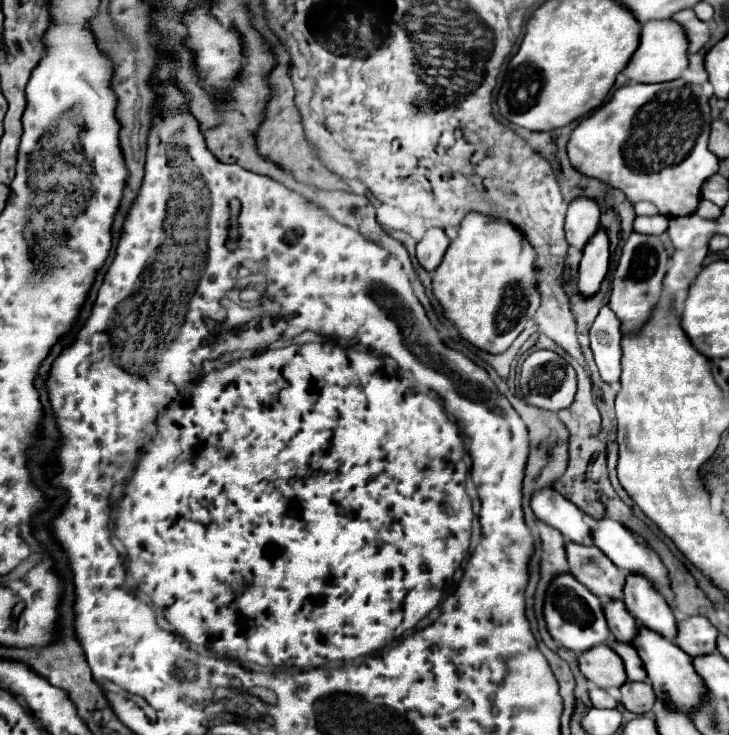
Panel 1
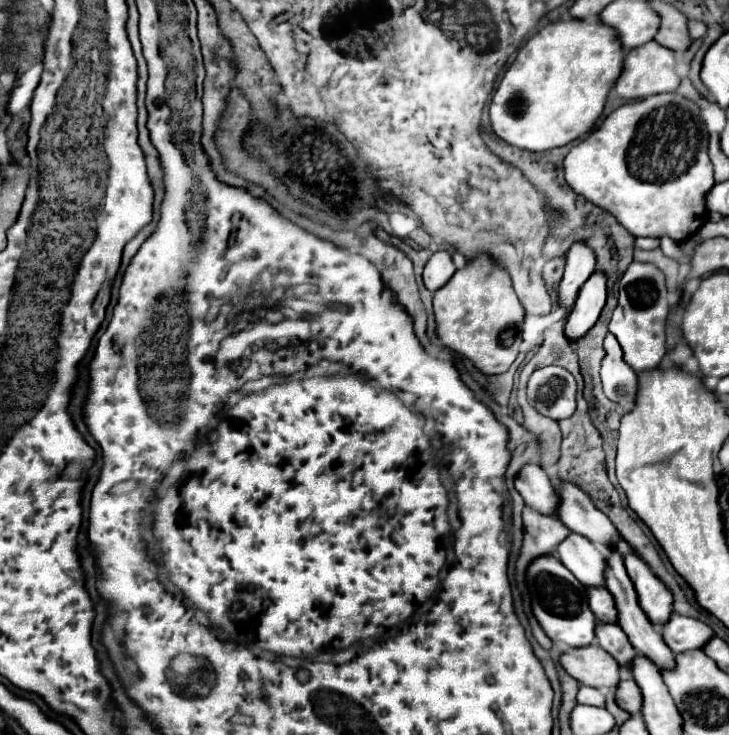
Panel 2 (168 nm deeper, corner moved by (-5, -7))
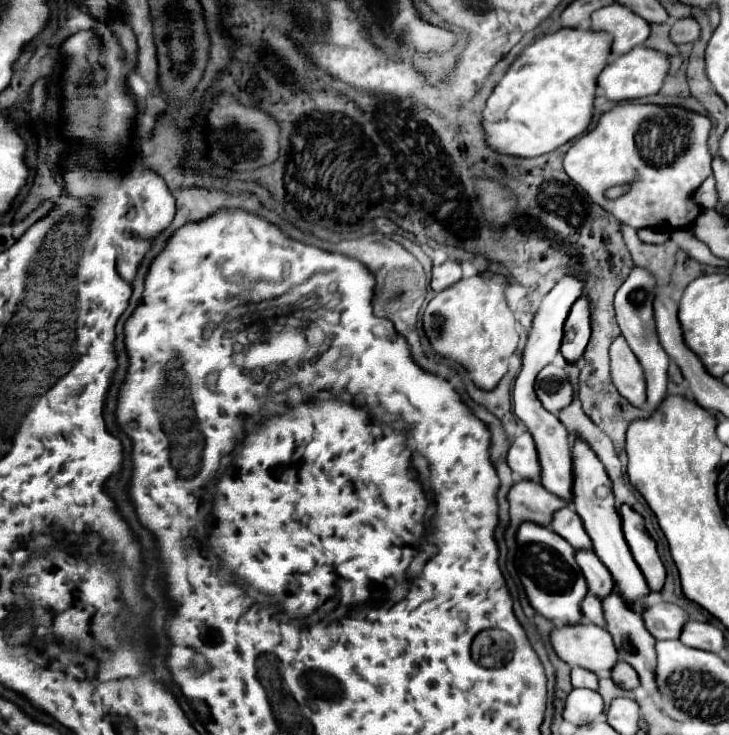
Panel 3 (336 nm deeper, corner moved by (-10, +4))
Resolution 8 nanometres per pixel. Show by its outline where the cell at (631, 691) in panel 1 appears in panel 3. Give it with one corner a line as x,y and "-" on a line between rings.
618,662
614,668
612,668
612,680
620,686
620,688
626,688
626,690
634,690
640,680
638,680
638,674
634,672
634,668
630,668
630,664
626,662

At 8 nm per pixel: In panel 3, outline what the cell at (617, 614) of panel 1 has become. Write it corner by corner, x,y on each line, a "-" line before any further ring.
592,550
590,552
576,552
574,558
576,558
576,564
580,566
580,570
586,578
588,590
592,594
602,598
614,590
614,580
610,576
608,568
598,560
598,556

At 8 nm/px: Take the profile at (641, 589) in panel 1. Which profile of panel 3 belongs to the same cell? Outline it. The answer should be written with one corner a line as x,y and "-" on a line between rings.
624,504
618,508
618,514
622,520
622,532
624,532
626,544
632,552
634,562
638,564
640,572
644,574
648,588
652,592
660,592
664,586
664,580
666,580
666,572
664,572
662,560
658,558
656,542
648,534
642,516
638,512
634,512
634,508

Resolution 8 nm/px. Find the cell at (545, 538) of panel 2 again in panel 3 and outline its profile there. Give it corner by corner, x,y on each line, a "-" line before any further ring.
520,480
508,492
510,502
510,532
518,528
520,522
530,520
542,526
550,524
556,510
566,506
566,502
542,488
538,480

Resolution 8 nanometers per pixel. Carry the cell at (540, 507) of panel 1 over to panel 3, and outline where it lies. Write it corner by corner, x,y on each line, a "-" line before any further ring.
528,432
514,438
514,442
508,448
508,466
514,472
516,478
540,478
540,466
538,466
538,454
534,440

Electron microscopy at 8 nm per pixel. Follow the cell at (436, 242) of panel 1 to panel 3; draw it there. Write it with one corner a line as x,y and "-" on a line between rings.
450,260
450,262
444,262
442,266
434,266
432,268
432,282
430,282
430,288
434,292
442,292
446,288
450,288
452,284
456,284
458,280
462,278
462,268
458,262

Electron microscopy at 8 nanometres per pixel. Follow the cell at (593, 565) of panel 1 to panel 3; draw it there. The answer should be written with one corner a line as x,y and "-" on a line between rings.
564,506
558,512
554,512
552,530
560,534
566,542
570,542
574,548
592,548
592,542
584,530
584,524
572,506

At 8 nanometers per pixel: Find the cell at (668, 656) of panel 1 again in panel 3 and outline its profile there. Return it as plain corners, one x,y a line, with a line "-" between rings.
576,436
574,446
572,446
572,472
574,472
574,484
572,484
574,510
578,512
578,516
584,522
584,528
592,540
596,556
610,570
610,574
618,586
618,592
622,592
622,596
628,604
634,604
636,598
646,596
650,590
648,590
648,584
646,584
642,572
638,570
638,566
630,554
630,548
624,540
622,522
620,522
620,516
616,512
610,478
608,478
602,462
598,460
596,452
586,444
586,440
582,440
578,436

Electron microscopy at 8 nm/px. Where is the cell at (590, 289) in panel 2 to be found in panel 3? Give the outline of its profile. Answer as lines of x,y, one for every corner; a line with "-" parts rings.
582,296
574,302
572,312
564,324
564,340
560,352
568,364
576,364
590,340
590,306

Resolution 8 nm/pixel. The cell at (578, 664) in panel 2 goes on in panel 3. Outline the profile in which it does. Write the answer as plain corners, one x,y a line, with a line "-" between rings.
590,622
560,626
550,632
550,644
558,658
570,666
580,666
590,672
610,670
618,662
618,652
610,634

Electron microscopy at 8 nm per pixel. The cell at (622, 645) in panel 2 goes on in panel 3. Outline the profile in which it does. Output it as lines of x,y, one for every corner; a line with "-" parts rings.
588,592
586,598
582,600
580,608
582,608
582,616
584,616
584,620
588,620
588,622
592,622
592,624
604,628
606,622
604,622
604,616
602,616
602,604
600,604
598,596
594,596
594,594

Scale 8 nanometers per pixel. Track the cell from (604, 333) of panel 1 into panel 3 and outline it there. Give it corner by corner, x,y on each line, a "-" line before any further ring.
622,336
614,340
610,346
610,362
612,362
612,380
618,392
636,408
642,408
646,402
646,380
638,358
630,352
630,346

